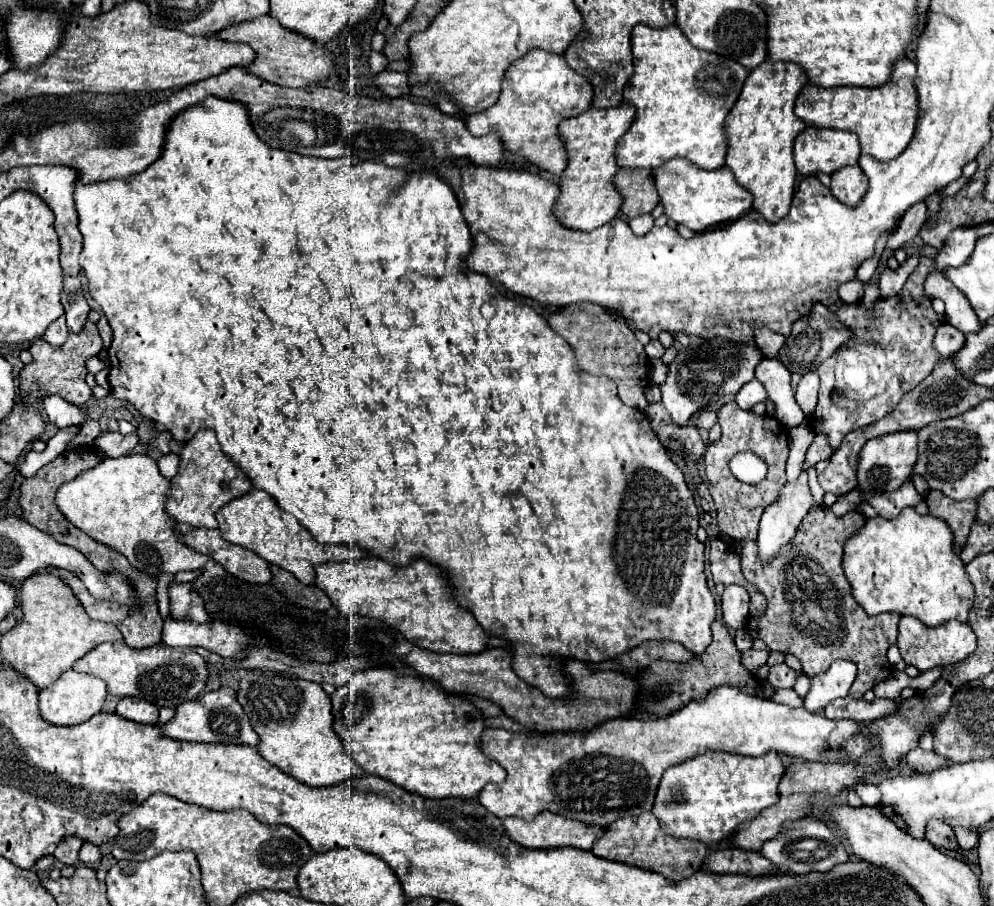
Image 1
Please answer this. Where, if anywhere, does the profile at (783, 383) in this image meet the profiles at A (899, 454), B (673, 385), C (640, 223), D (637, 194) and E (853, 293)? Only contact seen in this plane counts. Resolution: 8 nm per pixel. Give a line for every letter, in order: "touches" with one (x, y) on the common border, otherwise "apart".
A: apart
B: touches (756, 367)
C: apart
D: apart
E: apart

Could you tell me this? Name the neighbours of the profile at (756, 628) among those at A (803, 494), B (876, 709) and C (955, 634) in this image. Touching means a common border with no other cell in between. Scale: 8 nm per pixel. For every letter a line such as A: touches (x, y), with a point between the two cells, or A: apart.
A: touches (784, 545)
B: touches (855, 697)
C: touches (897, 629)

